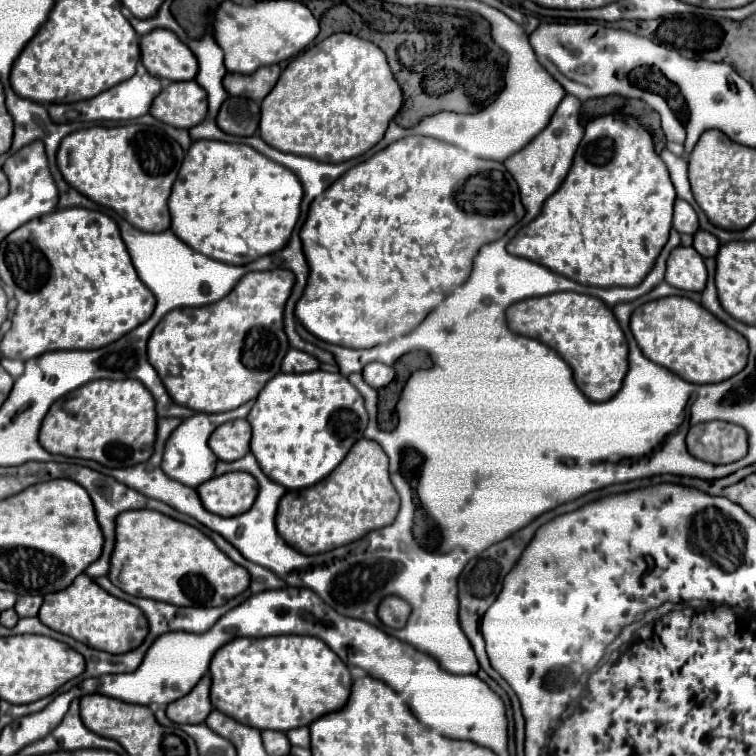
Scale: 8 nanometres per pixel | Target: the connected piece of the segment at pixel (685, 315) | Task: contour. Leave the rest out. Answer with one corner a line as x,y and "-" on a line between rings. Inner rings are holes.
683,296
659,298
639,306
631,316
631,332
649,360
693,384
723,382
747,366
747,340
709,310

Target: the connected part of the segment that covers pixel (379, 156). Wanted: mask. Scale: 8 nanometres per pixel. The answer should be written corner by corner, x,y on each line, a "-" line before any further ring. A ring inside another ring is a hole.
407,136
403,140
397,140
391,146
387,146
385,150
371,156
369,160
353,166
337,182
333,182
333,186
329,186
329,190
325,190
325,194
321,194
319,198
315,198
311,202
309,216
301,228
303,250
305,250
311,274
309,274
305,292
295,306
295,316
301,320
301,324
313,336
317,336
325,342
331,342
331,344
345,346
345,348
373,348
377,344
385,344
389,340
405,336
415,326
419,326
425,320
425,316
431,310
435,310
457,286
461,286
469,278
471,264
473,264
473,258
477,256
479,248
483,244
497,240
497,238
503,238
505,232
511,226
515,226
523,216
525,216
525,208
519,200
519,188
517,188
513,176
507,172
507,168
501,162
475,158
453,144
447,144
447,142
441,142
435,138
427,138
427,136

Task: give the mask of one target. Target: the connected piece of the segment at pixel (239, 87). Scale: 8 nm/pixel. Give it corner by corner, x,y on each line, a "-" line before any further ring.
265,66
265,70
257,70
257,74
227,74
223,78
223,86
231,96
263,100
273,90
279,74
279,66

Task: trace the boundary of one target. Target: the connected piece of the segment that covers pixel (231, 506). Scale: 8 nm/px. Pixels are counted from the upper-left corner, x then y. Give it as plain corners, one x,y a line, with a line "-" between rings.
229,472
203,482
197,492
211,514
239,516
253,506
257,498
257,480
247,472

